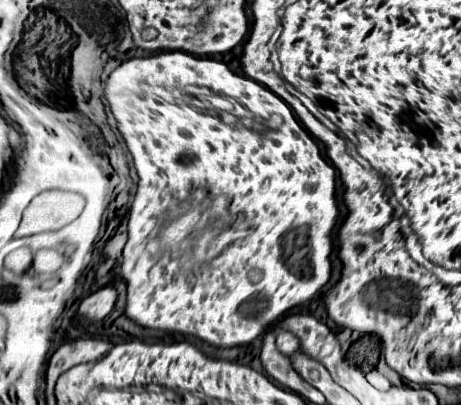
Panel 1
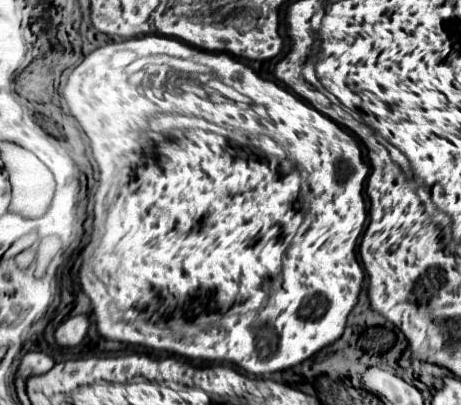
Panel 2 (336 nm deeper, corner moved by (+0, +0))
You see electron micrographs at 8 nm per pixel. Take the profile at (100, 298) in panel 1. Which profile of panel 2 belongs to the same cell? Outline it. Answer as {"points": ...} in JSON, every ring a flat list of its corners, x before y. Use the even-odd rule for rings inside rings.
{"points":[[79,314,79,316,73,316,73,318,69,318,67,322,63,322,59,328,57,328,57,332,55,332,55,338,57,338,57,342,61,344,61,346,77,346,83,338,85,338,85,334,87,334,87,330,89,330,89,316,87,314]]}

